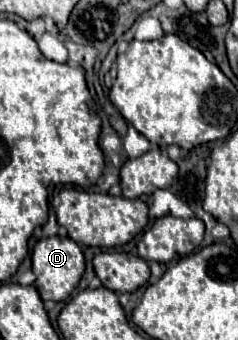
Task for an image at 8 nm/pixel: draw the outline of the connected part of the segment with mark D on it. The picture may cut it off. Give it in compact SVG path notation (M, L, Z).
M49 236L43 238L35 244L33 248L33 274L37 276L35 280L35 288L41 296L41 300L53 300L53 302L61 302L65 298L69 298L69 294L75 290L75 286L79 284L83 272L85 272L85 258L81 248L69 238L59 238L59 236Z

